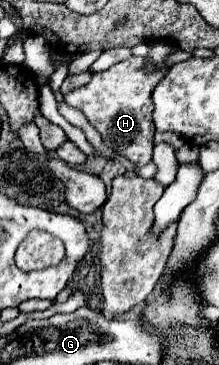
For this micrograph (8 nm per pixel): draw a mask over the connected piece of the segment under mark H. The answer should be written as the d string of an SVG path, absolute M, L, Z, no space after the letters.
M128 57L106 71L94 73L88 85L64 95L64 101L70 107L76 107L86 115L108 147L134 163L134 171L140 171L152 161L152 137L156 131L152 125L152 91L166 73L164 67L144 65L148 65L144 57Z

